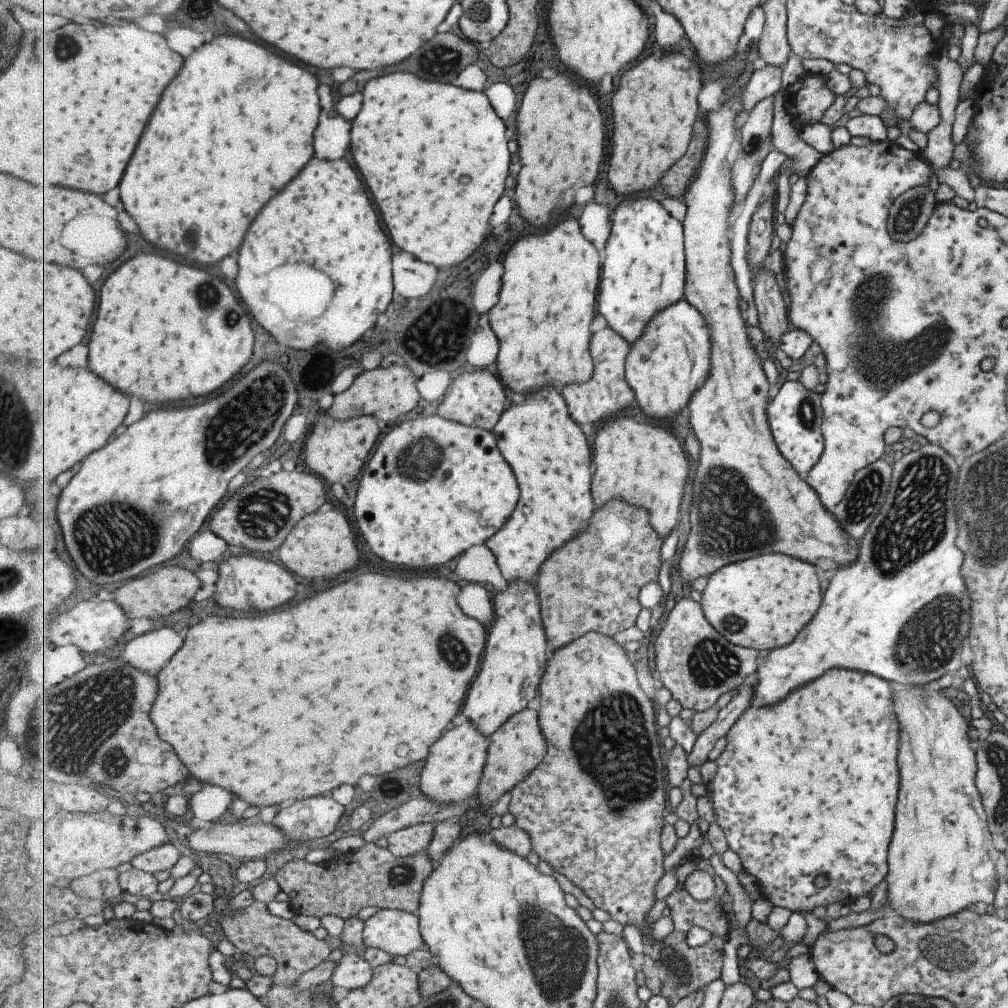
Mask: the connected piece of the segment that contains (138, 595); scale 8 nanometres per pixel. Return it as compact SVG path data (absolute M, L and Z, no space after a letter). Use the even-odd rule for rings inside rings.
M171 565L157 569L153 574L143 574L139 578L127 580L123 590L125 596L121 596L117 602L122 606L129 619L150 619L156 623L159 616L169 616L179 610L195 604L194 599L204 586L196 571L186 570L179 566Z

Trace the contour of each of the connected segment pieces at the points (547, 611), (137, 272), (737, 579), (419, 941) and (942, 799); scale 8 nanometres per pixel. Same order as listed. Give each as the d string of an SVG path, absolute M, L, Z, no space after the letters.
M624 499L608 502L596 509L589 530L583 536L579 534L579 538L571 540L569 544L565 542L560 550L555 550L537 574L536 588L540 594L545 630L548 631L549 653L568 646L588 633L599 632L605 636L615 636L633 628L643 609L639 602L643 586L659 580L659 570L663 563L661 546L663 538L653 528L652 512L630 505Z
M141 254L123 264L103 286L99 316L88 340L88 370L133 398L169 404L191 396L207 396L235 378L253 356L255 330L245 304L237 300L221 278L161 254Z
M765 554L723 566L708 577L707 585L702 591L704 614L712 626L732 644L757 651L773 651L775 648L789 646L797 638L801 628L804 629L807 622L812 621L822 603L823 597L819 592L815 568L807 562L783 554Z
M399 908L382 909L365 921L365 944L405 958L426 948L418 914Z
M907 685L908 689L905 692L895 692L893 694L893 710L897 714L897 720L899 720L899 728L901 728L901 740L899 740L899 752L897 752L897 766L899 766L899 794L897 794L897 810L895 810L894 828L889 842L887 852L887 874L885 876L885 882L887 882L887 898L885 905L888 907L888 911L892 914L897 914L909 922L921 922L921 924L927 924L927 922L933 922L933 920L939 920L939 918L945 919L956 914L959 910L967 909L967 906L975 904L977 900L984 902L991 908L991 905L995 896L995 888L999 876L995 871L995 862L999 858L1000 852L995 850L992 846L992 835L989 832L989 826L987 826L987 820L983 806L975 788L975 752L972 747L969 746L970 740L967 735L969 728L965 722L960 711L952 704L952 702L943 694L940 693L941 689L932 690L924 693L923 696L919 694L917 687L923 687L918 685Z

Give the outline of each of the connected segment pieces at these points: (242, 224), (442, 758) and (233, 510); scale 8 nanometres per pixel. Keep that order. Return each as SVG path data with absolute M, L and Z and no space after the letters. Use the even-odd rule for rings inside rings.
M219 36L211 44L205 44L203 48L199 48L191 58L187 58L183 72L165 90L163 100L145 130L145 138L141 138L141 146L137 146L137 154L133 156L133 162L129 162L129 170L125 172L125 178L121 182L121 196L123 196L125 208L139 224L145 240L165 252L171 252L171 254L183 258L185 262L199 262L205 266L217 264L223 258L227 258L229 254L233 254L235 250L239 250L239 244L243 244L243 238L245 238L247 230L251 228L253 220L257 218L257 214L291 180L295 180L297 174L301 174L301 170L315 156L313 136L319 126L321 112L324 111L319 104L317 88L319 88L319 82L311 72L307 72L305 68L301 68L295 62L289 62L287 58L275 54L273 50L269 50L261 44L243 40L241 36Z
M464 718L461 725L446 732L430 750L421 778L422 794L431 800L435 798L435 802L445 802L445 804L462 803L471 798L484 777L491 744L490 737L481 734L475 722Z
M279 472L271 478L257 478L253 484L245 486L241 492L237 492L221 510L217 510L213 518L210 521L210 529L221 538L224 538L229 546L236 549L241 553L253 553L261 552L262 555L269 556L273 550L277 550L285 540L287 536L293 532L293 528L296 528L303 521L305 516L309 514L315 514L323 508L323 504L327 504L327 492L325 492L325 484L321 478L317 478L315 473L311 472Z

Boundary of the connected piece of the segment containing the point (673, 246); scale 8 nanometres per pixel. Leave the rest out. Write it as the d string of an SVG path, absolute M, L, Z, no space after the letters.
M633 198L621 206L617 212L615 212L615 218L613 218L613 230L611 230L611 238L609 238L609 244L607 244L607 250L605 250L605 274L601 274L601 290L600 297L598 298L598 314L601 314L609 327L617 331L617 334L623 335L633 346L648 329L648 324L667 307L677 304L683 296L685 296L685 240L683 240L683 228L684 223L675 220L657 200L651 198Z

